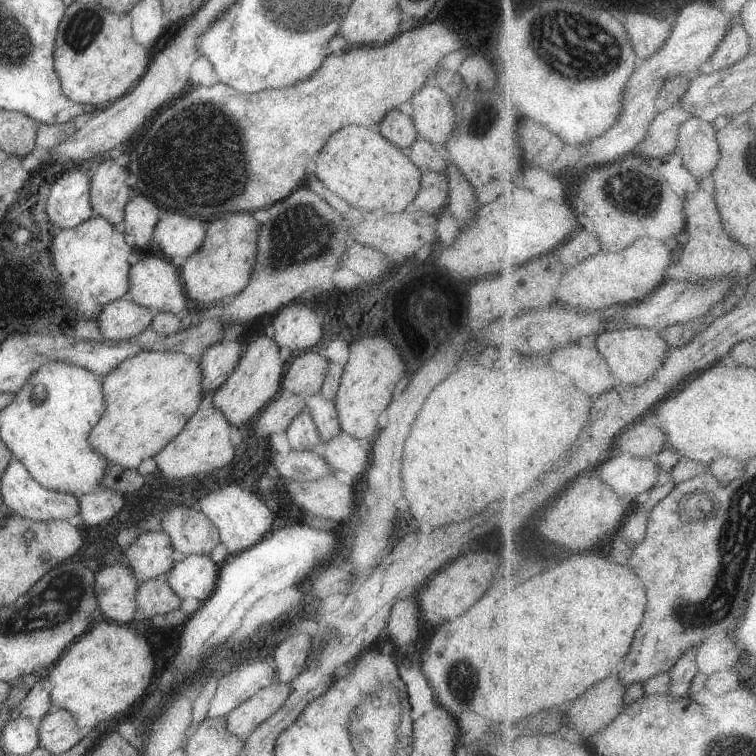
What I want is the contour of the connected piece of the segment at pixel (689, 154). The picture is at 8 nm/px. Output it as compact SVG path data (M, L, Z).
M694 118L682 126L677 152L684 158L684 164L692 172L697 182L704 182L710 176L714 177L714 172L720 168L720 162L723 159L719 131L716 130L716 126L713 123L704 119Z

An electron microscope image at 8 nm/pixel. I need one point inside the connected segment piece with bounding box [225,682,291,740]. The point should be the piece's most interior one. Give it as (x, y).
(241, 721)

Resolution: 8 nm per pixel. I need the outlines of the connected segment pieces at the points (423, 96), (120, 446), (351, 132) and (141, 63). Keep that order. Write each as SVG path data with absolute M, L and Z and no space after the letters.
M420 88L412 96L414 126L420 139L431 144L447 144L456 128L452 99L438 88Z
M143 351L124 360L101 380L105 410L88 436L88 444L108 463L138 469L148 458L156 457L183 429L188 420L208 402L203 394L201 369L184 353Z
M348 126L328 138L320 158L315 162L314 174L330 192L346 200L352 207L368 212L384 210L401 213L416 198L422 178L420 169L407 155L407 151L404 156L402 150L398 150L378 132L360 126Z
M78 1L72 2L66 7L64 18L60 20L56 35L53 62L59 76L62 92L72 102L94 106L97 110L102 104L119 99L126 95L144 76L148 70L148 48L141 45L135 39L135 30L130 13L116 14L108 12L97 4L84 4Z

